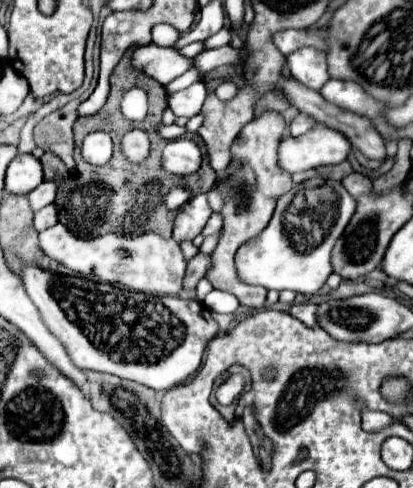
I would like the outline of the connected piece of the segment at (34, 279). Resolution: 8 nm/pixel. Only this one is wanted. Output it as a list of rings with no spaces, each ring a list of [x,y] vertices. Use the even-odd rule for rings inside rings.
[[[37,265],[23,267],[23,283],[77,367],[111,373],[157,391],[189,381],[201,365],[205,345],[217,337],[215,319],[197,299],[153,297],[77,275],[57,275]]]

